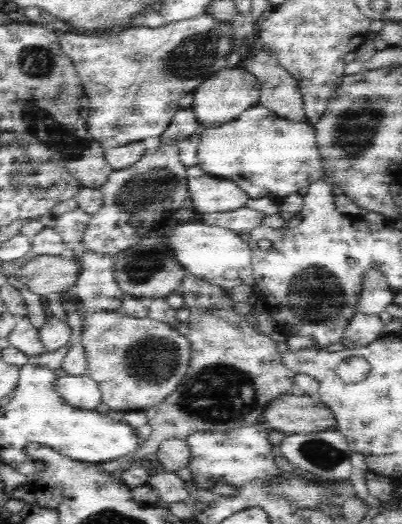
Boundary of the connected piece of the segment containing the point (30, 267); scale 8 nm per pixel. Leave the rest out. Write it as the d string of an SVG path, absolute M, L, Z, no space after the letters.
M69 253L38 256L17 271L18 283L28 285L36 295L62 293L73 289L79 278L81 265Z

